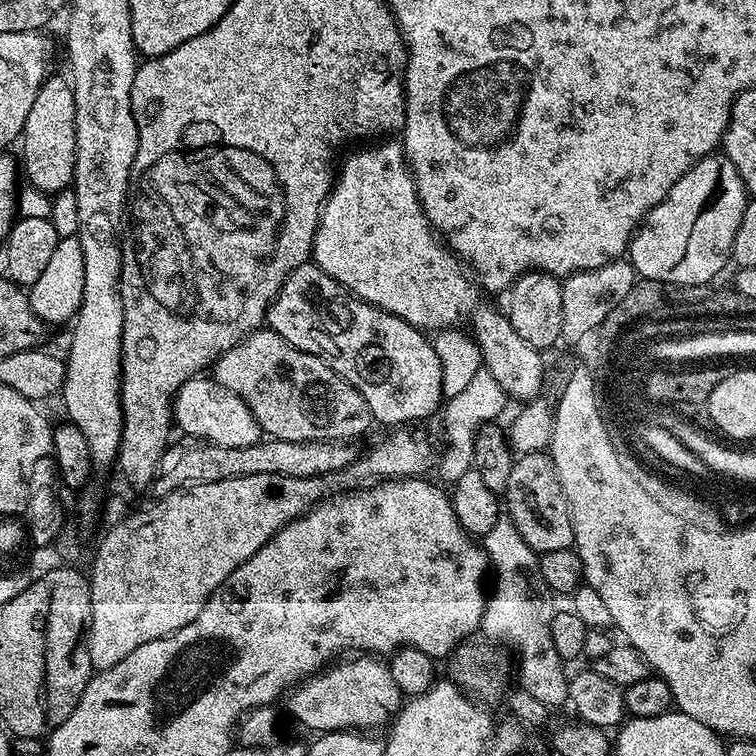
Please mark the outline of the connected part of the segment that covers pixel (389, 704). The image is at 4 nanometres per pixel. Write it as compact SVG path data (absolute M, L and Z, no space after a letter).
M368 654L341 659L339 662L333 663L327 670L308 677L287 693L287 700L289 714L298 723L313 728L316 734L349 730L380 730L376 728L382 727L384 723L385 727L402 707L402 693L398 690L398 682L394 682L394 678L389 674L387 663L383 659L373 658Z

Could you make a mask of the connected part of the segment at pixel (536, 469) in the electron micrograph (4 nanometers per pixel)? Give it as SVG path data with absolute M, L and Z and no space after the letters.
M547 451L531 452L525 456L517 455L512 462L510 482L502 493L502 504L506 509L507 519L514 522L522 542L530 546L537 554L550 550L566 550L576 543L572 515L558 482L558 470Z

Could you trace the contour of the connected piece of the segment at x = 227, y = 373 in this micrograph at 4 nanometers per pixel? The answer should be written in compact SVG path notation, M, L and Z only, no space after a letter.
M264 326L259 330L251 332L250 335L242 342L238 342L230 350L226 350L226 354L222 354L216 359L214 365L214 379L226 390L230 390L230 394L234 394L238 398L242 398L242 402L246 402L246 406L250 406L250 414L254 414L254 418L258 422L261 433L265 437L273 440L285 440L286 442L306 442L307 440L331 440L333 442L352 442L367 430L370 425L370 413L366 402L362 398L362 394L358 394L358 390L354 386L350 386L350 382L337 374L328 363L322 358L318 358L314 354L306 354L306 350L298 350L294 346L290 346L290 342L286 342L286 338L282 338L277 332L271 328Z

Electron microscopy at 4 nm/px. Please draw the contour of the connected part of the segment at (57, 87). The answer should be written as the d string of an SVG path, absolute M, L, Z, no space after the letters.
M49 75L43 86L38 90L38 98L34 98L34 106L30 106L30 114L26 114L26 122L24 123L24 130L22 133L22 144L24 140L24 160L22 156L22 170L28 174L27 183L31 187L35 188L37 192L46 192L49 194L55 194L57 192L63 192L69 187L74 178L74 166L76 165L76 111L74 110L74 94L72 93L72 85L67 79L64 80L60 76Z

